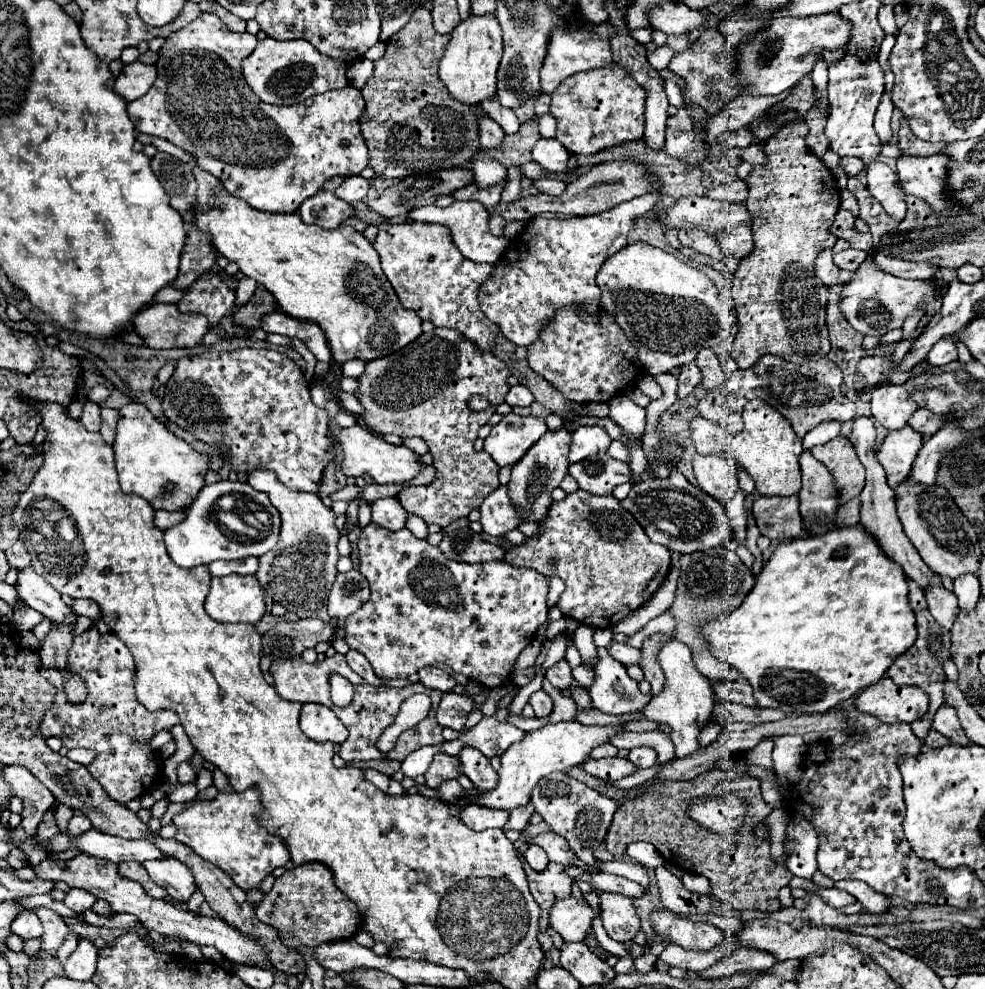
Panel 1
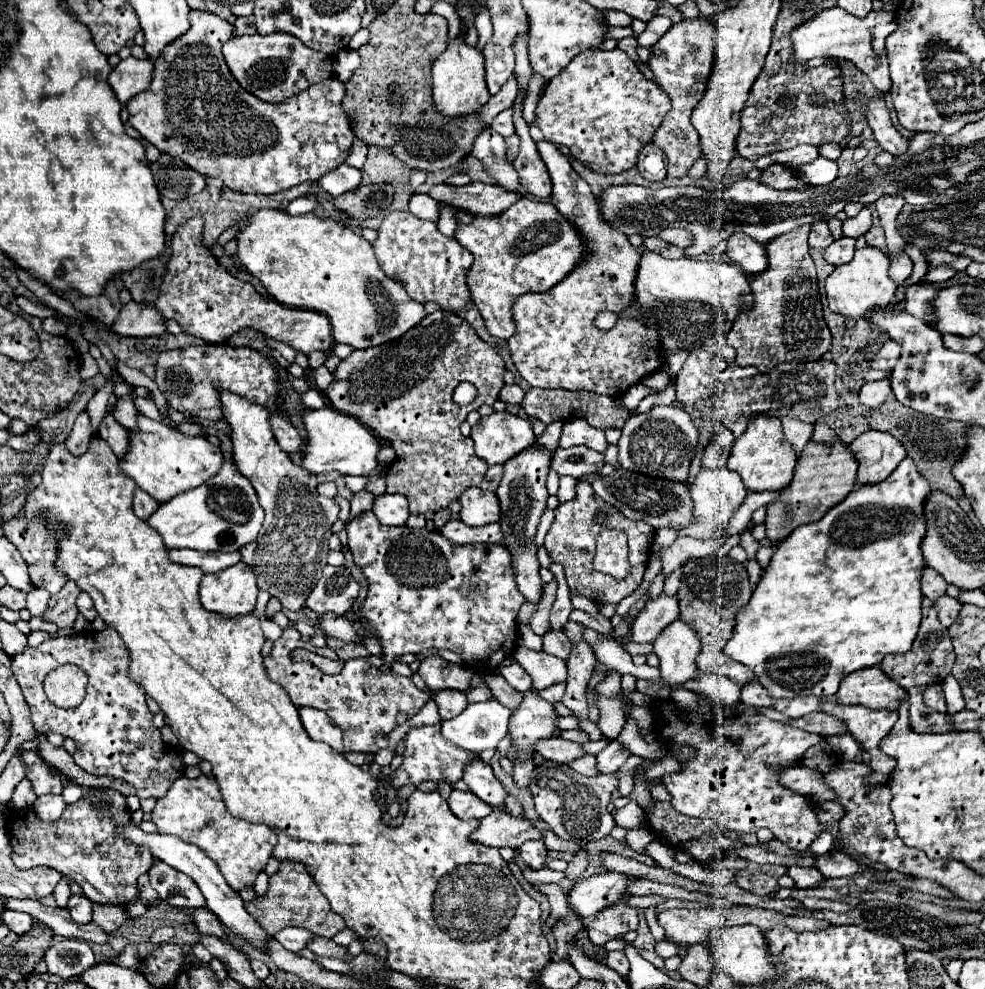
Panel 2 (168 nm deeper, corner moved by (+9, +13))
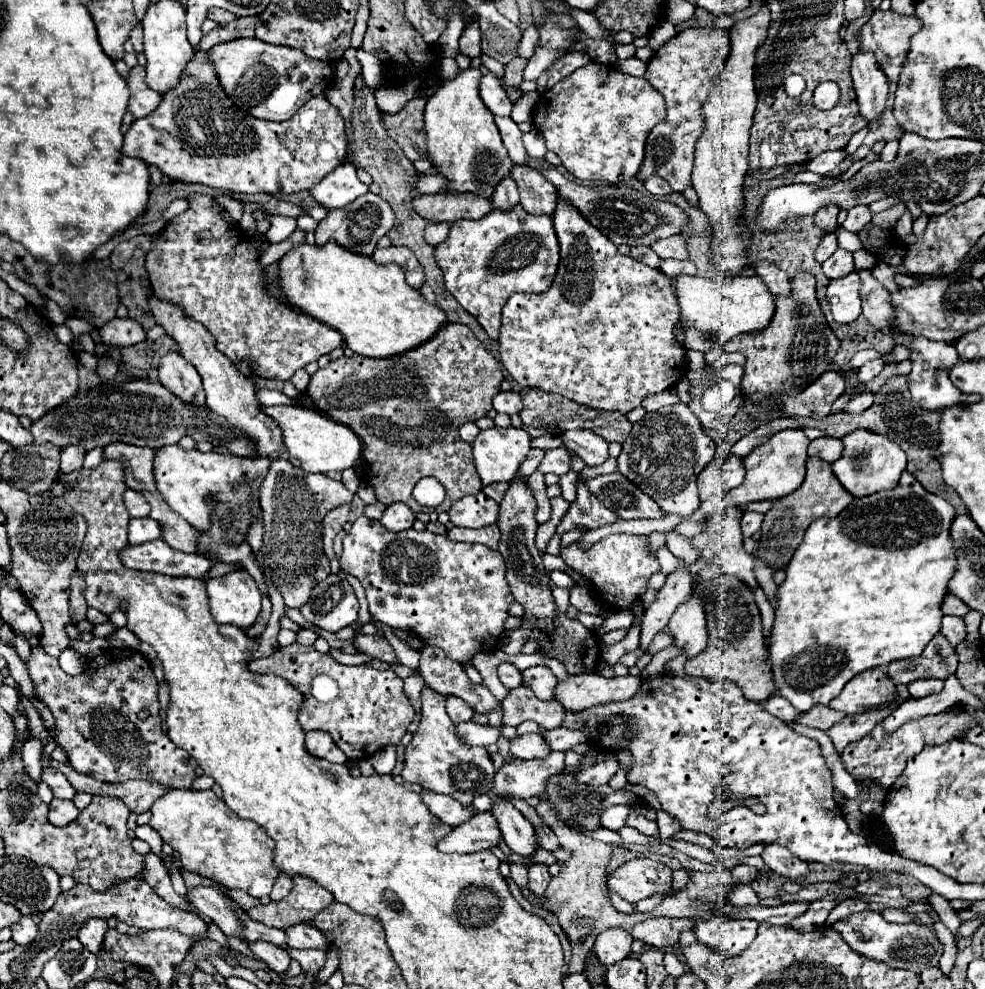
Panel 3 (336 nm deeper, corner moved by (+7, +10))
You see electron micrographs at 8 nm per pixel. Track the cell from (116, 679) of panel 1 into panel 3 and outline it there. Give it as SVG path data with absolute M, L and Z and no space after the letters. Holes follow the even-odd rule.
M40 647L32 649L28 659L28 671L34 681L38 699L46 703L56 719L54 741L66 751L70 765L84 775L90 775L98 781L108 783L122 783L128 779L148 779L158 781L162 785L170 785L172 789L190 789L192 781L196 779L196 759L188 755L184 749L176 747L168 735L162 731L160 719L160 701L158 701L158 681L144 659L142 653L134 649L106 649L102 655L94 657L88 663L88 669L80 675L66 675L56 657L48 657ZM148 707L152 711L150 719L140 719L138 713Z

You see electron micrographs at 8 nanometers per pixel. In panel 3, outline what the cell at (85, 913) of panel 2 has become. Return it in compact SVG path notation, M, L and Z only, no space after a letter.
M90 919L78 933L78 939L82 941L82 945L92 951L98 953L102 949L102 941L104 941L104 933L106 933L108 925L104 919Z

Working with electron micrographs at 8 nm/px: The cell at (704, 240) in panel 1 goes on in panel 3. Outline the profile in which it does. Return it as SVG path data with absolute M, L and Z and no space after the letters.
M676 235L676 237L668 237L668 239L654 241L652 251L654 251L660 259L688 259L686 241L684 241L684 237L682 237L682 235Z

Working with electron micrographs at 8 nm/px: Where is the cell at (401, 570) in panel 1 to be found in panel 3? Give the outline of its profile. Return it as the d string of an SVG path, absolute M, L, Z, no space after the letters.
M360 517L352 523L352 529L344 537L344 553L340 555L340 569L354 575L368 599L368 609L374 619L388 623L394 629L414 631L426 645L436 645L458 663L474 657L480 651L488 651L498 643L498 635L504 629L508 607L514 603L510 587L504 579L504 559L498 551L484 545L454 543L446 535L434 535L430 531L400 531L392 533L368 517Z

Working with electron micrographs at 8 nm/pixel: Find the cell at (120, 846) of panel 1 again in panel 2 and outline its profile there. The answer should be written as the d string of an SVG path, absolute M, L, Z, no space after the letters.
M128 820L128 822L122 824L122 826L118 826L116 834L118 834L120 838L124 838L124 840L130 840L130 842L136 844L136 846L148 848L154 858L158 858L158 860L166 862L168 866L172 866L172 868L184 872L186 876L190 876L190 878L198 884L198 888L202 890L202 894L204 894L204 898L206 898L206 908L212 910L212 912L220 918L220 922L222 922L224 926L228 926L234 934L246 938L252 946L256 946L258 950L266 952L266 940L268 940L270 936L268 936L268 934L256 924L256 920L246 912L244 902L242 902L242 898L238 896L238 892L234 892L234 890L226 884L226 880L224 880L224 876L220 874L218 866L216 866L198 846L188 844L188 842L182 842L180 838L174 838L174 836L160 834L160 832L146 834L146 832L142 832L142 828L140 828L138 824L134 824L132 820Z

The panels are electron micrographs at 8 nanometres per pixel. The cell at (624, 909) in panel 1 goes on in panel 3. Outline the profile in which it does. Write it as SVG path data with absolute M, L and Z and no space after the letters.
M606 929L598 935L594 953L596 953L598 961L604 963L604 967L610 967L610 965L626 959L626 955L630 953L632 941L634 939L624 929Z

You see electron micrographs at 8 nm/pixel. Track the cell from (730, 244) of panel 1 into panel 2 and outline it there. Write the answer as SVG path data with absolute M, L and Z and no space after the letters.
M732 234L726 238L728 242L728 256L748 274L758 274L766 270L766 252L760 242L754 242L748 234Z

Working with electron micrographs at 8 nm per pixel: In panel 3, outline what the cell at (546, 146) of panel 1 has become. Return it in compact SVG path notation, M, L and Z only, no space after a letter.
M558 201L554 229L560 245L560 265L554 283L546 293L516 293L506 301L498 337L500 363L520 387L538 387L598 411L620 411L628 415L648 395L676 387L688 373L686 349L674 335L676 323L680 321L676 293L660 269L620 255L616 245L566 201Z

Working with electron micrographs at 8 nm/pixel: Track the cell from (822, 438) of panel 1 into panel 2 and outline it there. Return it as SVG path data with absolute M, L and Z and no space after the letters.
M816 422L814 424L814 432L812 432L812 440L814 442L824 442L824 444L830 444L836 440L836 432L824 424L824 422Z

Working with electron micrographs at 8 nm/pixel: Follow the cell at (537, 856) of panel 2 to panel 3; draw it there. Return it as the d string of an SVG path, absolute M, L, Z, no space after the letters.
M534 863L528 867L528 889L530 893L534 893L536 897L542 897L548 883L550 883L550 873L548 873L548 865L542 863Z

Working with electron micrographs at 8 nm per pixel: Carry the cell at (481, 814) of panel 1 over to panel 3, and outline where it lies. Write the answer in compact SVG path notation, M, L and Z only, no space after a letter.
M422 791L420 793L424 805L430 809L430 813L434 817L438 817L440 821L444 821L446 825L460 825L464 823L470 815L474 815L476 811L470 807L470 809L464 809L456 799L448 797L448 795L438 795L438 793L432 793L432 791Z

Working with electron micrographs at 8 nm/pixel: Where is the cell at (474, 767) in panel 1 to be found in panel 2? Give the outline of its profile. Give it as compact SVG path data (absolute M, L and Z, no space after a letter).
M476 756L474 762L470 762L470 766L466 766L464 782L468 784L468 788L474 794L478 794L478 798L482 798L484 802L488 802L490 806L504 808L506 792L504 792L502 784L496 780L490 764L482 762L480 756Z

